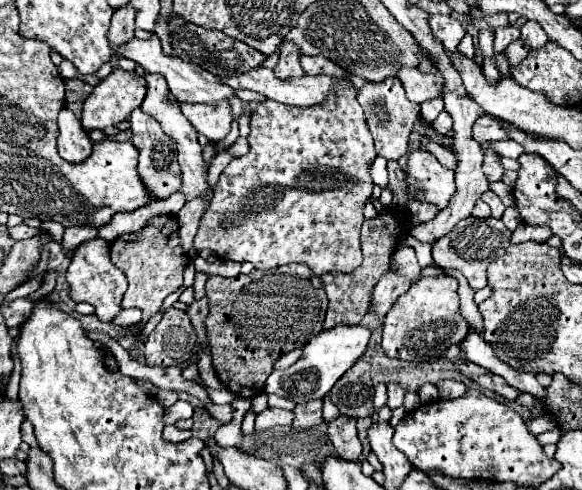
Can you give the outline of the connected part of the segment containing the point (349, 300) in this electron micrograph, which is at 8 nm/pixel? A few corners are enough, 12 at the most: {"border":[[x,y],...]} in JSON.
{"border":[[403,207],[363,223],[363,263],[321,275],[329,297],[323,329],[355,325],[411,231]]}

